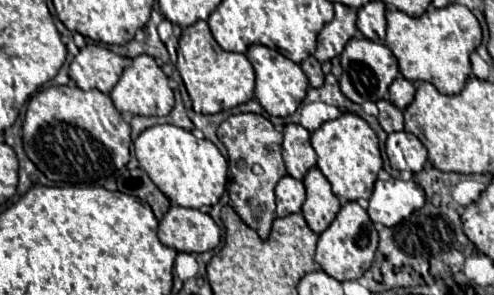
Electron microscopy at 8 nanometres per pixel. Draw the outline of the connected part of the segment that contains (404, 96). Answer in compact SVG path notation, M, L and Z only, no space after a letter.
M397 76L391 86L389 86L389 100L399 106L401 110L405 110L415 96L415 84L403 76Z

